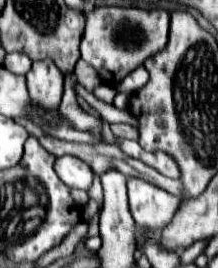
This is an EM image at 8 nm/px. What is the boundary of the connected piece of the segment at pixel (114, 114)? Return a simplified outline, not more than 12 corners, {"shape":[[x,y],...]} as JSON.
{"shape":[[81,83],[75,85],[77,95],[97,109],[107,123],[139,125],[129,111],[97,99]]}

